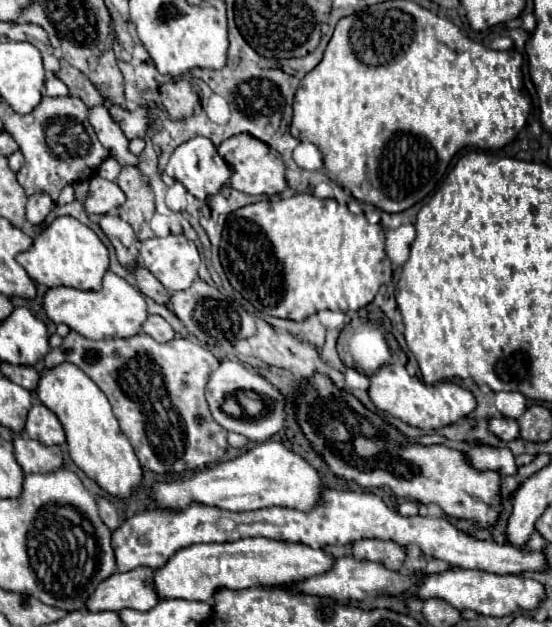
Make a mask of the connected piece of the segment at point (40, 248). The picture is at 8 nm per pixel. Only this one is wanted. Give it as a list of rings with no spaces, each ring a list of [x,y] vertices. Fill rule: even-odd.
[[[60,216],[34,238],[30,250],[16,256],[16,262],[28,272],[34,282],[48,288],[70,286],[78,290],[100,290],[102,278],[108,272],[110,258],[108,248],[94,230],[90,230],[72,216]]]

